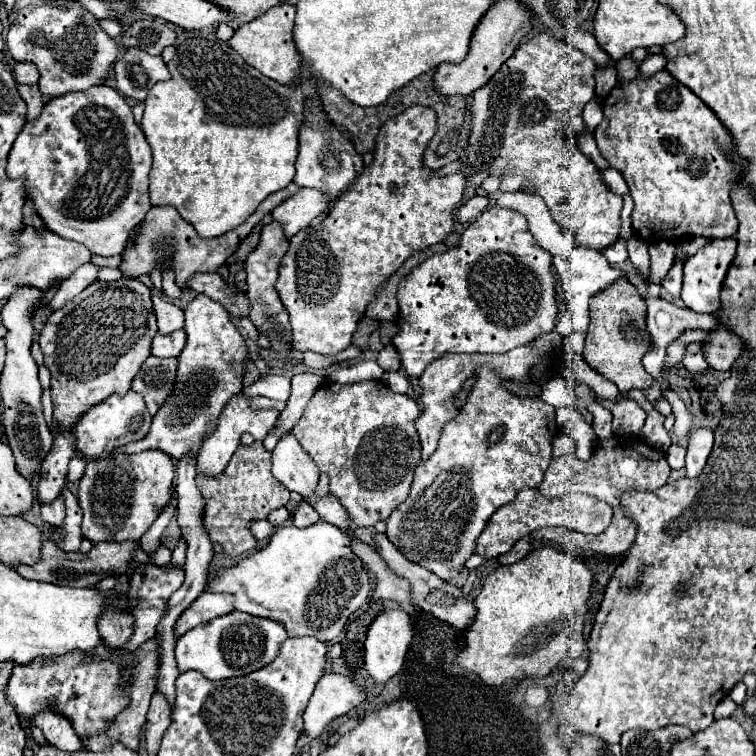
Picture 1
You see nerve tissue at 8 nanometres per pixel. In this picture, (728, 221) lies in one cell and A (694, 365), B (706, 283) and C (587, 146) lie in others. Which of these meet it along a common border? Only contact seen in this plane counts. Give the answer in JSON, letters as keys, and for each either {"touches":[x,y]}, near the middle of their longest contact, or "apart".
{"A":"apart","B":{"touches":[721,238]},"C":{"touches":[599,150]}}

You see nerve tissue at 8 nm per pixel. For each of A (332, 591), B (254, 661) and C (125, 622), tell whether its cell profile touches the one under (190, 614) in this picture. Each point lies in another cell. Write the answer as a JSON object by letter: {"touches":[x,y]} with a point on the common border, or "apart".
{"A":{"touches":[226,593]},"B":{"touches":[206,622]},"C":"apart"}

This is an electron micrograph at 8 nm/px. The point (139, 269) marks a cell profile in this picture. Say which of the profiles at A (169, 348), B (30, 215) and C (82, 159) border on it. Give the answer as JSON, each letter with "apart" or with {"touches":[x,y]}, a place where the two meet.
{"A":"apart","B":"apart","C":{"touches":[145,215]}}

